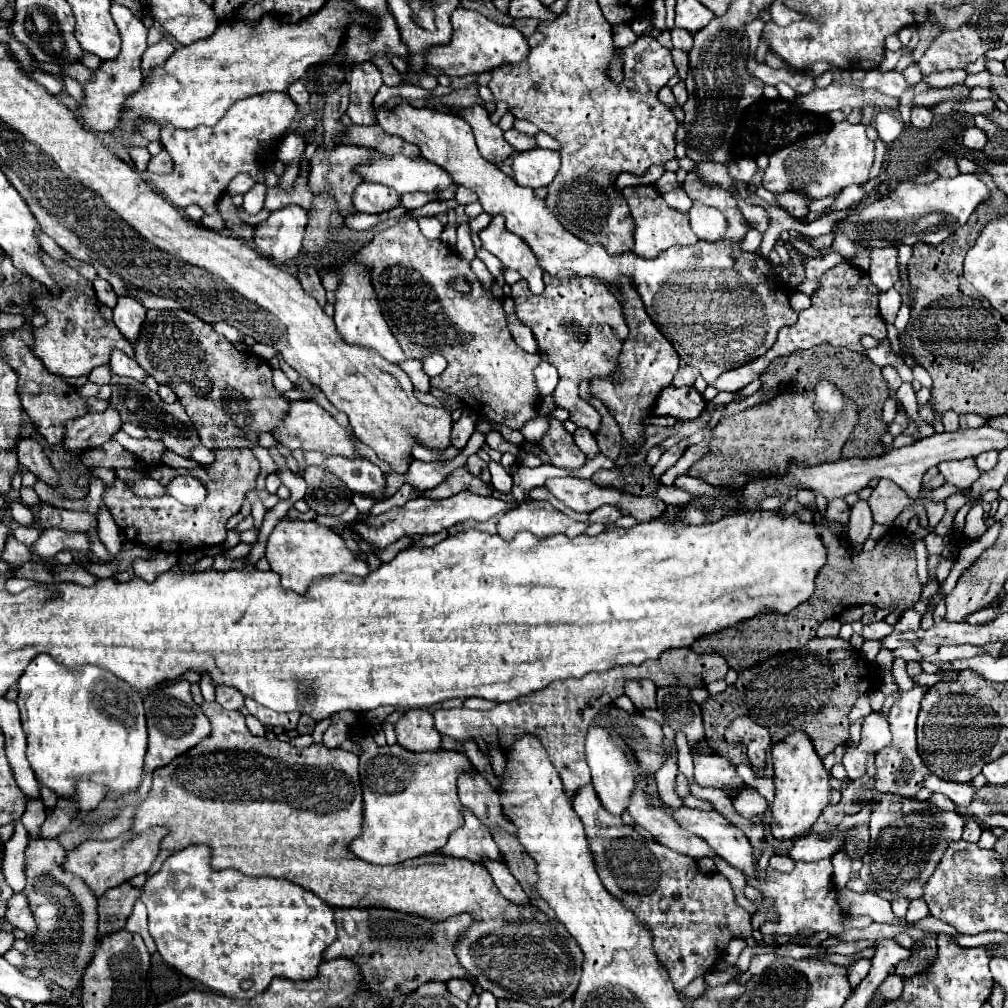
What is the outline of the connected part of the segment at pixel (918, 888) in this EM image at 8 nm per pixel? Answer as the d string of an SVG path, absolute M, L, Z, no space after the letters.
M876 792L870 814L870 846L862 856L860 876L866 880L868 890L884 900L922 898L922 886L932 876L950 842L962 838L962 830L964 818L954 810L936 808L926 800L920 802Z

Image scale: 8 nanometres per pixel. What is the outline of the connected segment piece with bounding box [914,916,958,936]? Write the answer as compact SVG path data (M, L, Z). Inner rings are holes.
M926 916L926 918L918 920L918 922L914 924L914 928L924 930L924 932L934 932L934 934L944 932L944 934L950 934L950 936L958 936L958 932L956 932L954 928L950 928L946 922L940 922L940 920L932 918L932 916Z

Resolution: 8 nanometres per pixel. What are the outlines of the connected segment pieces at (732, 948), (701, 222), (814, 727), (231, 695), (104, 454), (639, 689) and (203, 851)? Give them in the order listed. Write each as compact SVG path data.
M734 939L728 943L726 950L724 950L723 958L728 960L730 964L734 964L736 962L736 958L740 956L742 950L746 947L746 942L742 939Z
M694 202L694 206L690 208L690 222L696 236L708 242L720 240L726 230L724 216L718 210L712 210L700 202Z
M812 638L802 650L782 652L762 664L746 668L722 694L710 696L702 704L706 744L732 764L750 764L744 746L728 744L724 740L726 726L740 714L748 714L754 718L754 722L760 722L760 726L774 732L770 734L772 740L780 740L792 730L804 730L810 734L816 754L824 758L826 754L834 752L836 746L850 742L850 708L858 696L870 690L870 686L876 690L878 682L880 672L876 666L872 666L870 684L870 666L860 652L850 646L850 642L842 638Z
M230 686L216 688L216 702L226 710L240 710L244 706L244 696Z
M109 440L96 450L87 450L81 454L81 462L86 468L134 468L138 458L124 450L115 440Z
M628 680L626 696L634 702L638 710L656 708L656 686L652 680Z
M204 844L170 854L162 868L146 880L140 900L148 908L148 930L164 962L232 998L254 998L270 986L272 978L316 978L324 948L336 940L334 910L324 906L316 894L276 878L252 878L238 870L212 870L210 848Z

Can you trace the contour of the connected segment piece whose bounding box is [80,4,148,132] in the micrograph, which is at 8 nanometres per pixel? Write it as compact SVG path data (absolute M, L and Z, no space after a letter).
M112 4L112 18L114 18L114 22L116 22L116 26L120 30L122 50L120 50L116 60L102 62L102 66L94 72L94 78L88 84L84 84L86 100L80 106L82 122L88 128L96 130L96 132L110 132L110 130L114 130L118 126L126 98L140 90L140 82L142 82L140 58L148 48L148 44L146 44L146 36L148 36L146 26L130 10L126 10L126 6Z

